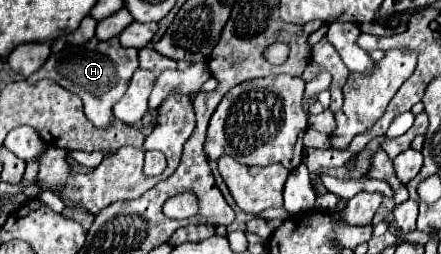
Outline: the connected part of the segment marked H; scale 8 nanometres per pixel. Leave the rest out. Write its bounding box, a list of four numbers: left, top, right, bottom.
[28,38,138,128]

